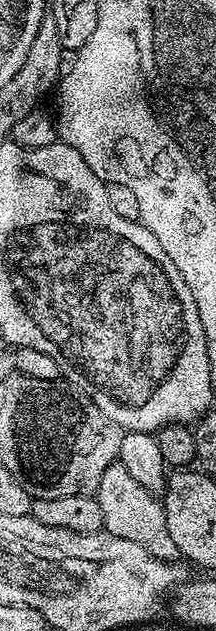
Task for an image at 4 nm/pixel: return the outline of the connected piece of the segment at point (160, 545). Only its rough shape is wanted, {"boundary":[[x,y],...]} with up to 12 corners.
{"boundary":[[123,464],[105,470],[97,499],[106,532],[180,559],[162,499]]}

